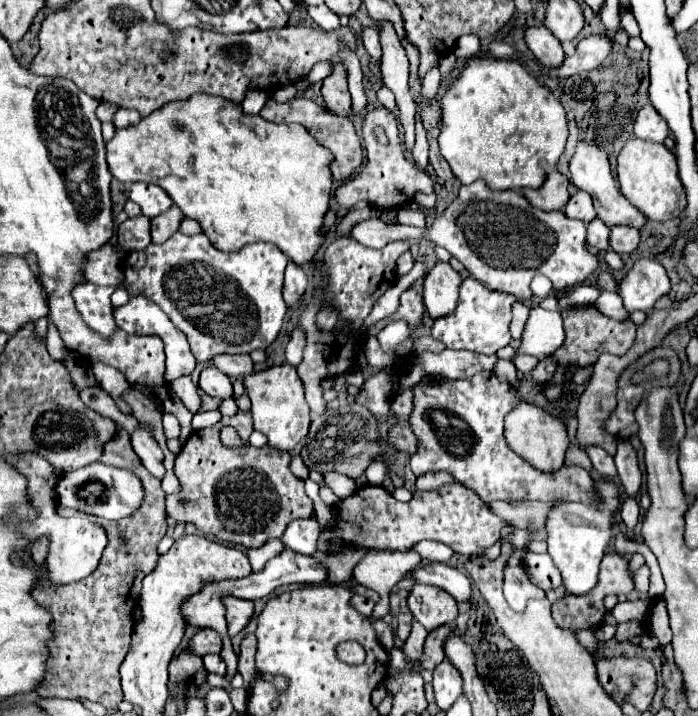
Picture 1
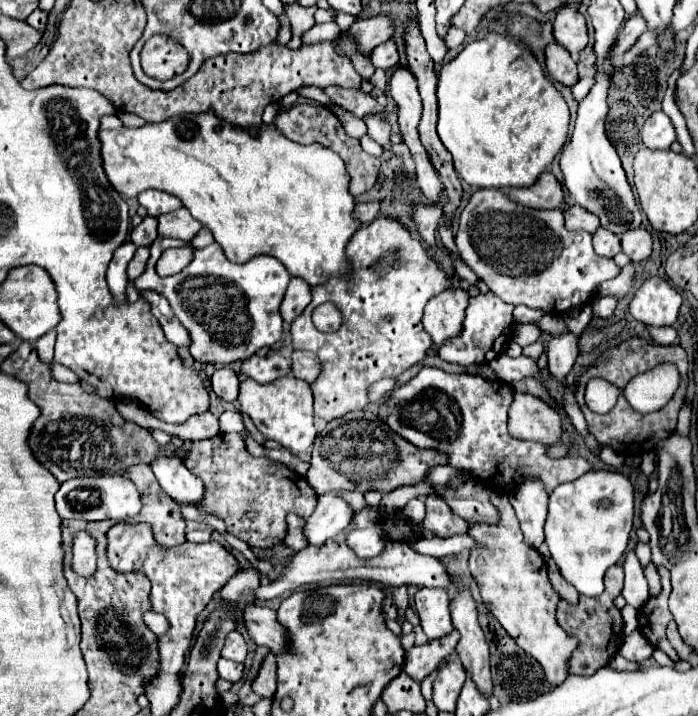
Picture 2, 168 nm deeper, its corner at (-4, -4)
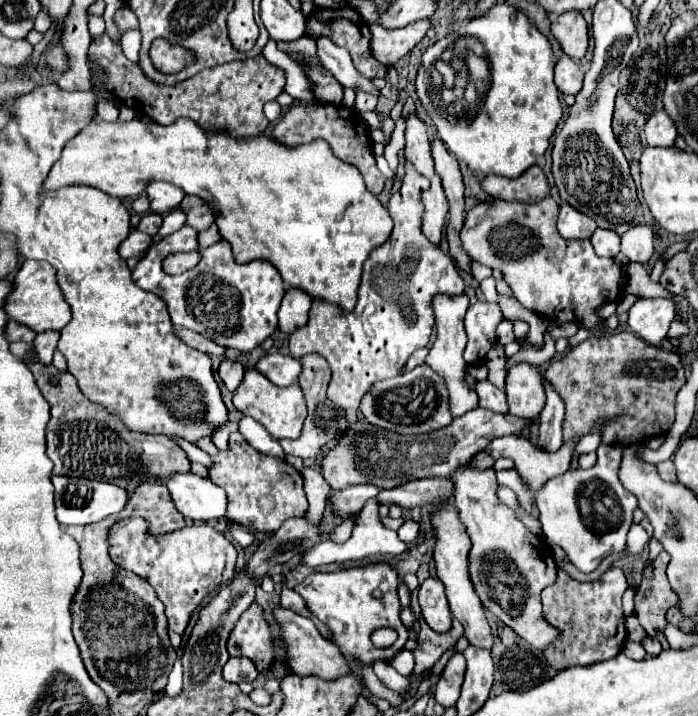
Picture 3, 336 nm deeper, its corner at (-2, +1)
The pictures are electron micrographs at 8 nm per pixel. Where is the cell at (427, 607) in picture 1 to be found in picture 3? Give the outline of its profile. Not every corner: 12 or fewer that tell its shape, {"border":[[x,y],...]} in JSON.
{"border":[[428,577],[418,591],[424,621],[438,633],[452,627],[442,581]]}

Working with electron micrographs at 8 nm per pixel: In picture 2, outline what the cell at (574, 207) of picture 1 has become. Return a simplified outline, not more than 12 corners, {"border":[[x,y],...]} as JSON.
{"border":[[580,206],[566,208],[566,230],[600,228],[596,216]]}

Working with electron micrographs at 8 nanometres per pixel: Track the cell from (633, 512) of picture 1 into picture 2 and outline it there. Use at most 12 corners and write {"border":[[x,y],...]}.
{"border":[[634,552],[624,560],[622,596],[634,608],[648,598],[648,582]]}

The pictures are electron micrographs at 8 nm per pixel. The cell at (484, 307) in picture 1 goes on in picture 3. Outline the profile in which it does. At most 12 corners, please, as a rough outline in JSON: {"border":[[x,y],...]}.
{"border":[[478,301],[466,311],[466,363],[484,361],[502,311]]}

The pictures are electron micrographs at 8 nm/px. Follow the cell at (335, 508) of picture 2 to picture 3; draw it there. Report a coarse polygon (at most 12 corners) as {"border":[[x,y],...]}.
{"border":[[352,485],[328,495],[334,517],[348,519],[378,493],[374,485]]}

